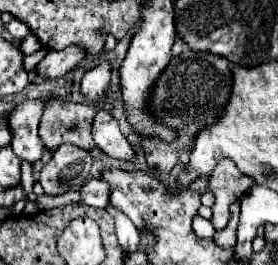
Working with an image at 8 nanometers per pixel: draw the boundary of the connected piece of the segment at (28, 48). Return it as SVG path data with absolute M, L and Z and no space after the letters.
M29 34L29 36L25 36L25 38L19 42L19 48L21 48L23 54L29 55L41 49L42 46L35 35Z

